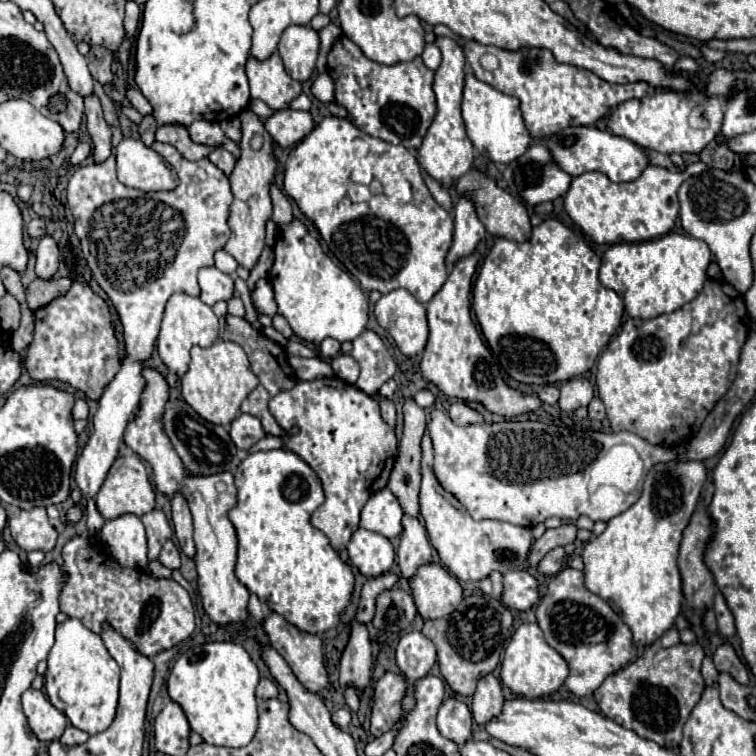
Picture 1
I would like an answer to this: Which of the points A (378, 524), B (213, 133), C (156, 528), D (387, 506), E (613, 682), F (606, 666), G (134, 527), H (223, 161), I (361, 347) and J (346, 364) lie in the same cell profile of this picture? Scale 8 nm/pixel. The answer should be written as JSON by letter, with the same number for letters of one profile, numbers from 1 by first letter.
{"A":1,"B":2,"C":3,"D":1,"E":4,"F":5,"G":6,"H":7,"I":8,"J":9}

